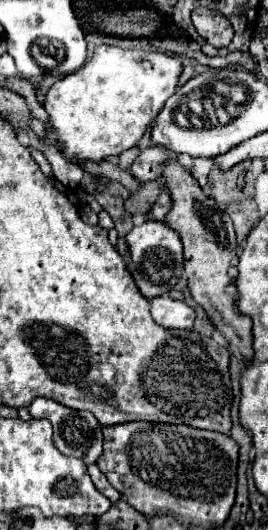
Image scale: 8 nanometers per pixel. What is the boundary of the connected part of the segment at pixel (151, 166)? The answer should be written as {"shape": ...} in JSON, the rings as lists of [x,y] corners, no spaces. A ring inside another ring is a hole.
{"shape":[[[157,146],[145,148],[131,164],[131,174],[135,180],[139,182],[149,182],[149,180],[159,180],[161,176],[161,164],[169,158],[175,158],[177,154],[173,154],[171,150],[161,150]]]}

